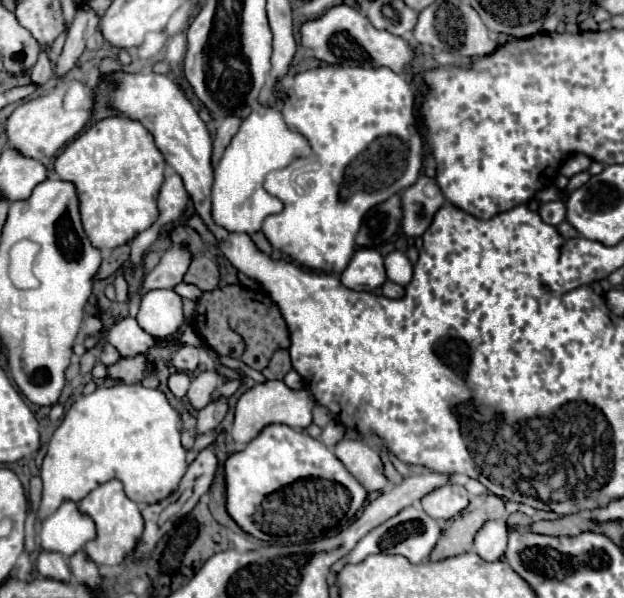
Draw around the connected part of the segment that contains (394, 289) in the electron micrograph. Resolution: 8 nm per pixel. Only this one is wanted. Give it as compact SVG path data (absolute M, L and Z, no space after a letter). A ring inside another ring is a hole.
M386 281L386 283L382 285L382 293L384 293L386 297L390 297L390 299L398 299L398 297L404 295L404 287L398 285L398 283L394 283L394 281Z

